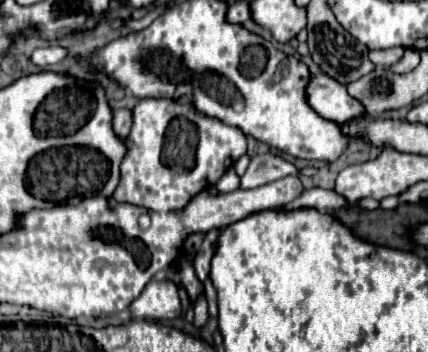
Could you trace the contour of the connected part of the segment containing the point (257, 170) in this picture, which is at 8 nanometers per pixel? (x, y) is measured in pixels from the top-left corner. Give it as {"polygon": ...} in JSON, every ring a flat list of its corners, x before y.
{"polygon":[[258,154,250,160,250,166,242,176,242,188,258,188,296,172,294,164,276,154]]}

